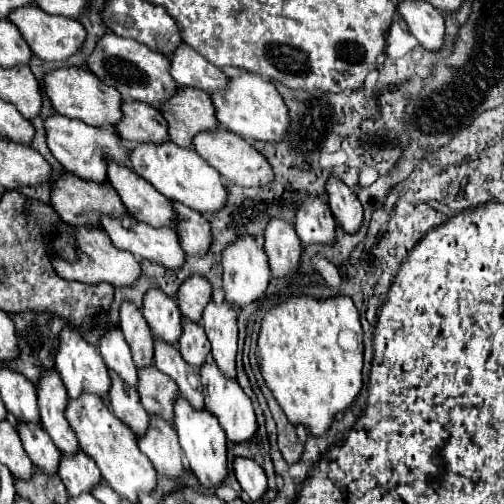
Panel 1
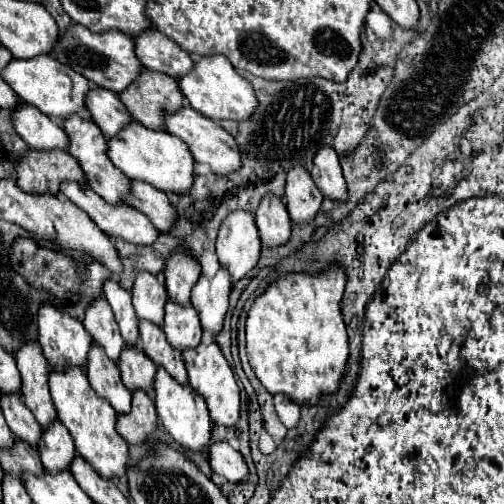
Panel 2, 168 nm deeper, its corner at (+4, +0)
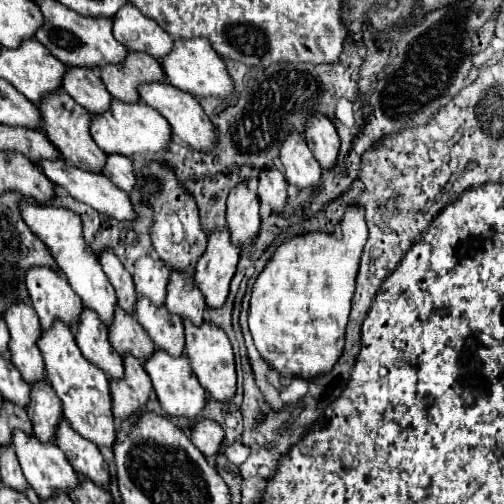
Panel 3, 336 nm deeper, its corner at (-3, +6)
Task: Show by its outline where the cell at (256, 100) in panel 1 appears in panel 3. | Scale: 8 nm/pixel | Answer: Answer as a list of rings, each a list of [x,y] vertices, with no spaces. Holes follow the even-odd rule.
[[[178,38],[174,42],[172,52],[166,58],[162,58],[162,68],[164,68],[164,74],[172,86],[176,86],[182,92],[188,92],[196,98],[216,96],[216,98],[226,100],[234,90],[232,76],[228,76],[228,70],[226,70],[222,56],[204,38],[194,38],[194,40],[180,40]]]

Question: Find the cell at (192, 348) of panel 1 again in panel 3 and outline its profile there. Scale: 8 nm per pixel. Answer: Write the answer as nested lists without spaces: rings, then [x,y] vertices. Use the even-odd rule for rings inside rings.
[[[172,272],[168,282],[166,308],[180,318],[188,318],[194,324],[202,324],[206,302],[200,288],[196,288],[196,282],[192,278],[184,278],[178,272]]]

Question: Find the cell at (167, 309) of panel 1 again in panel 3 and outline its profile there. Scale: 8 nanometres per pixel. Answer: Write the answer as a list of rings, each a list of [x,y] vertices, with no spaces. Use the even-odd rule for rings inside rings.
[[[142,256],[134,264],[134,284],[140,296],[148,298],[156,306],[164,306],[166,286],[172,270],[154,256]]]

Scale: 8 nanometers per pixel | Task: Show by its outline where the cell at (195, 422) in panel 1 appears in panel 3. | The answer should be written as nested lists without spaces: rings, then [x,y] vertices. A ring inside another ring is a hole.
[[[158,350],[158,352],[154,352],[152,358],[146,360],[144,368],[146,368],[148,376],[152,378],[152,384],[154,384],[154,390],[158,394],[160,406],[166,410],[166,414],[178,416],[178,418],[186,416],[190,422],[196,422],[202,416],[202,412],[206,408],[206,390],[196,380],[196,374],[192,372],[186,356],[174,358],[168,352]]]

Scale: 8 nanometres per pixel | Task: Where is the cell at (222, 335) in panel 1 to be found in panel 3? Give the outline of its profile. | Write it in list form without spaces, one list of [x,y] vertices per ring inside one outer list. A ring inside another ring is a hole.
[[[228,230],[212,232],[208,236],[208,248],[196,264],[194,274],[194,282],[202,290],[208,308],[216,310],[224,306],[230,290],[230,280],[236,274],[238,256],[240,248],[230,242]]]

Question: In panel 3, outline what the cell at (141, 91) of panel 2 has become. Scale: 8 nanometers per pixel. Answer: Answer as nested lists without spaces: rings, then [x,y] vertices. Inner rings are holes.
[[[130,50],[128,58],[120,64],[108,64],[100,70],[100,78],[104,80],[108,92],[122,102],[140,102],[138,88],[144,84],[164,82],[164,70],[160,68],[160,60],[152,58],[144,52]]]

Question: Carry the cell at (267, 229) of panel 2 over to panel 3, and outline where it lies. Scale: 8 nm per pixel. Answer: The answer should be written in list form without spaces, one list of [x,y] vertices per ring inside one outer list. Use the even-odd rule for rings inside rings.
[[[278,166],[274,168],[268,168],[260,174],[260,184],[258,184],[258,198],[260,202],[264,204],[270,204],[272,212],[280,214],[286,206],[286,200],[288,200],[288,182],[282,174],[282,170]]]

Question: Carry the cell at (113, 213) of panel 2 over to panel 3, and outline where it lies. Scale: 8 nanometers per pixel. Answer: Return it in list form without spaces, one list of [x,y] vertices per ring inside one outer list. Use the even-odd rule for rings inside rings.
[[[42,160],[42,162],[40,162],[40,168],[42,168],[42,172],[44,172],[56,186],[62,186],[72,198],[76,198],[76,200],[80,200],[80,202],[92,206],[94,210],[98,210],[98,212],[102,212],[102,214],[106,214],[106,216],[112,216],[112,218],[116,218],[116,220],[120,220],[120,222],[128,222],[128,220],[134,220],[134,218],[136,218],[136,212],[134,212],[134,206],[132,206],[130,196],[128,196],[124,190],[120,190],[118,186],[114,186],[106,176],[84,172],[84,170],[80,170],[80,168],[72,166],[72,164],[68,164],[66,160],[54,160],[54,162]]]

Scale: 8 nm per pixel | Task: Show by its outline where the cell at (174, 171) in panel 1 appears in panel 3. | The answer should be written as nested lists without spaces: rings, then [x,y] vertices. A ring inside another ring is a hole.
[[[112,100],[112,106],[102,116],[96,116],[92,120],[92,138],[94,142],[106,152],[106,154],[122,154],[122,156],[134,156],[134,154],[162,154],[172,144],[172,128],[160,112],[150,108],[144,102],[138,104],[124,104],[120,100]]]

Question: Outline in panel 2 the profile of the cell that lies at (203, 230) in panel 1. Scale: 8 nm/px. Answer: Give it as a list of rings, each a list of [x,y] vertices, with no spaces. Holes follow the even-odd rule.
[[[131,180],[131,188],[133,190],[123,200],[129,206],[135,206],[141,214],[145,214],[159,232],[169,230],[169,226],[175,222],[177,214],[175,214],[171,200],[167,198],[167,194],[149,186],[147,182],[139,182],[139,180]]]

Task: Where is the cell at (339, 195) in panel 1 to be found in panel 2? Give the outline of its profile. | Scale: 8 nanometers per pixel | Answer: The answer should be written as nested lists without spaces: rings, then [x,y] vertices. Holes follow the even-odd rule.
[[[325,146],[317,150],[313,158],[313,168],[311,168],[311,178],[317,182],[317,188],[335,200],[345,200],[347,198],[347,184],[341,174],[339,166],[339,156],[333,148]]]

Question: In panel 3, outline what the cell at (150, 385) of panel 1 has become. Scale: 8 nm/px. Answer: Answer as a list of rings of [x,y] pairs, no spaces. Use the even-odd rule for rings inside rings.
[[[116,308],[116,318],[108,328],[110,332],[110,344],[120,356],[136,356],[140,362],[146,362],[156,346],[150,340],[150,336],[144,332],[144,328],[138,324],[138,320],[124,312],[122,308]]]

